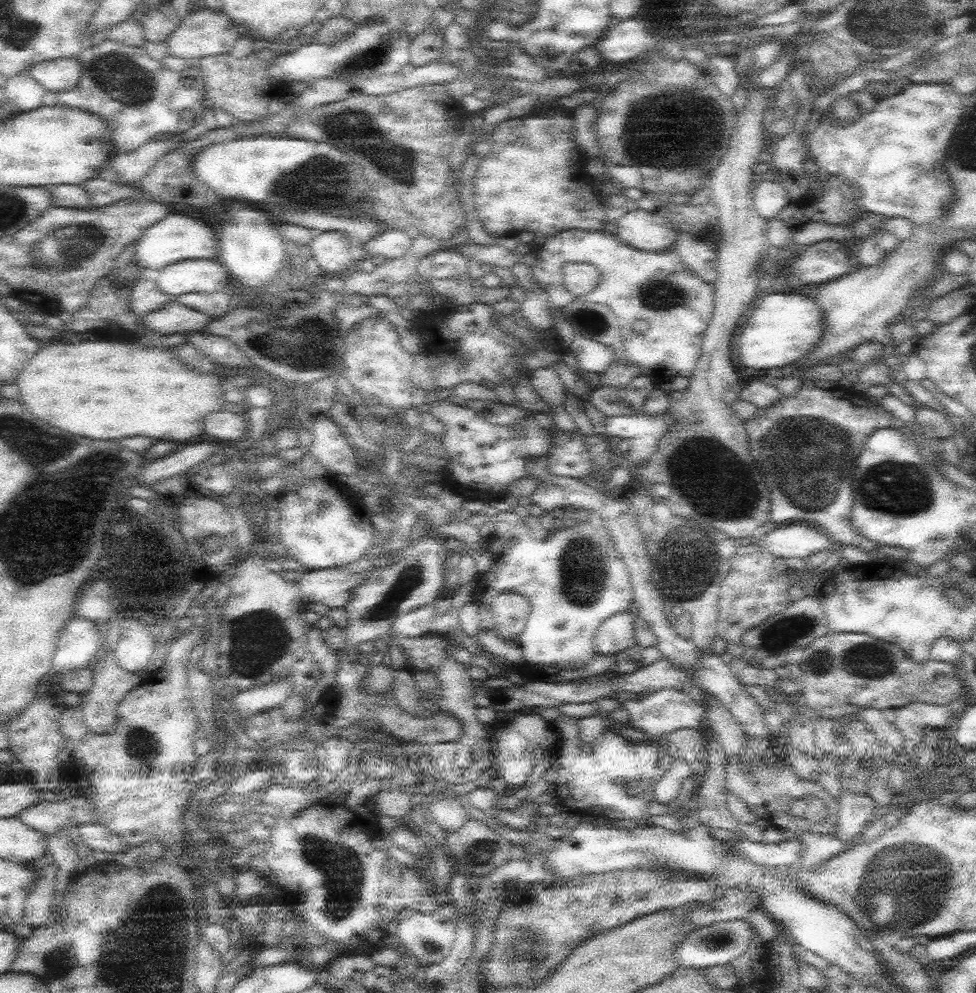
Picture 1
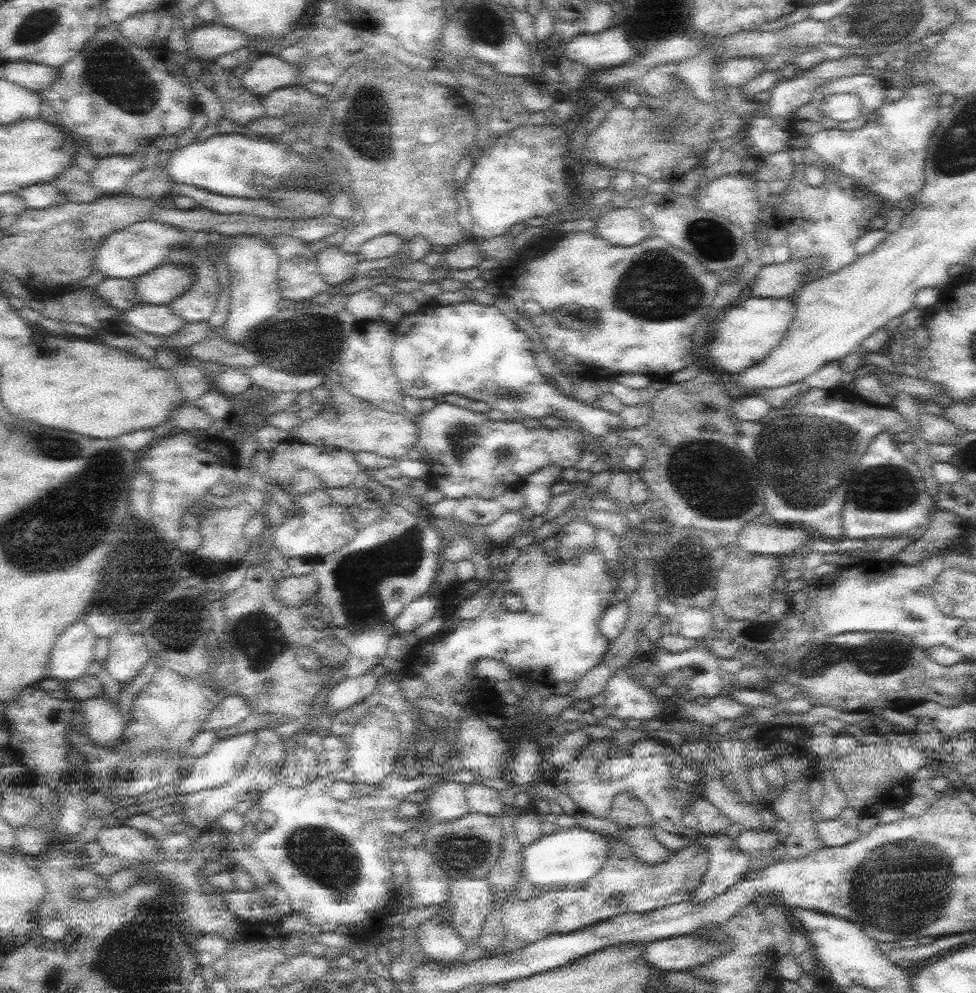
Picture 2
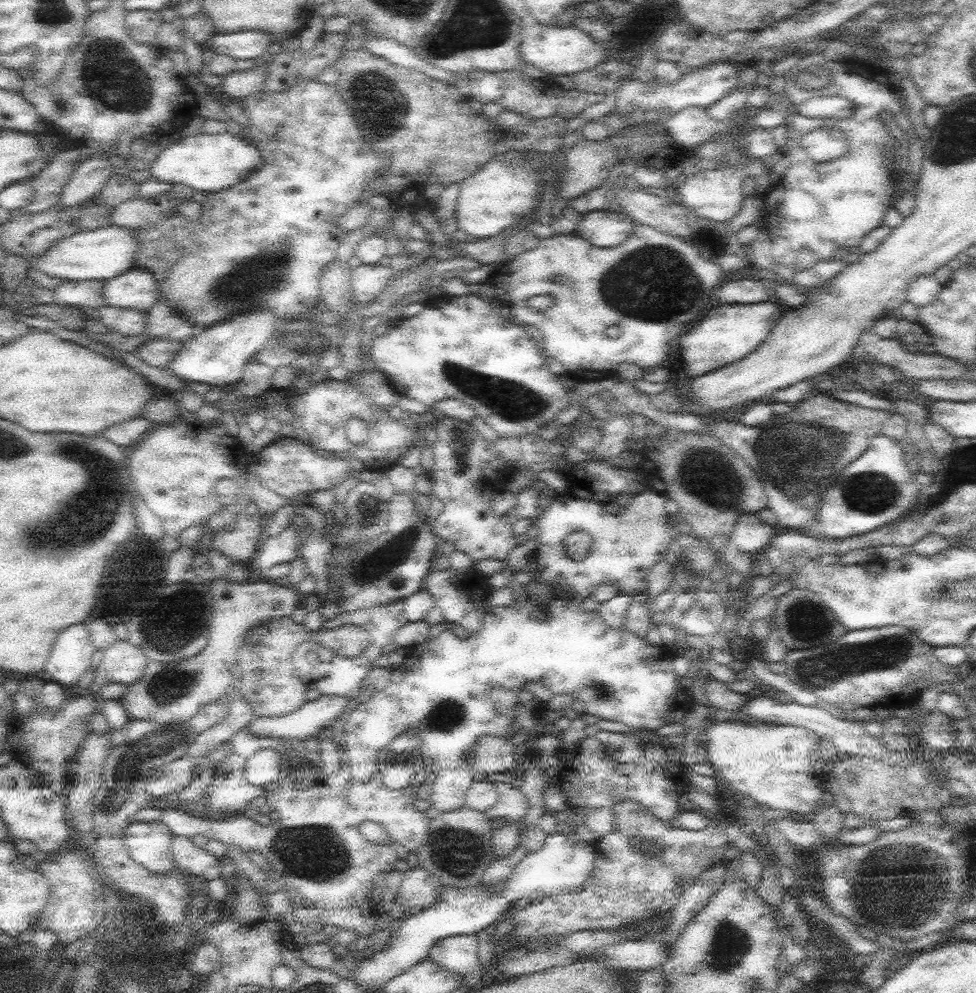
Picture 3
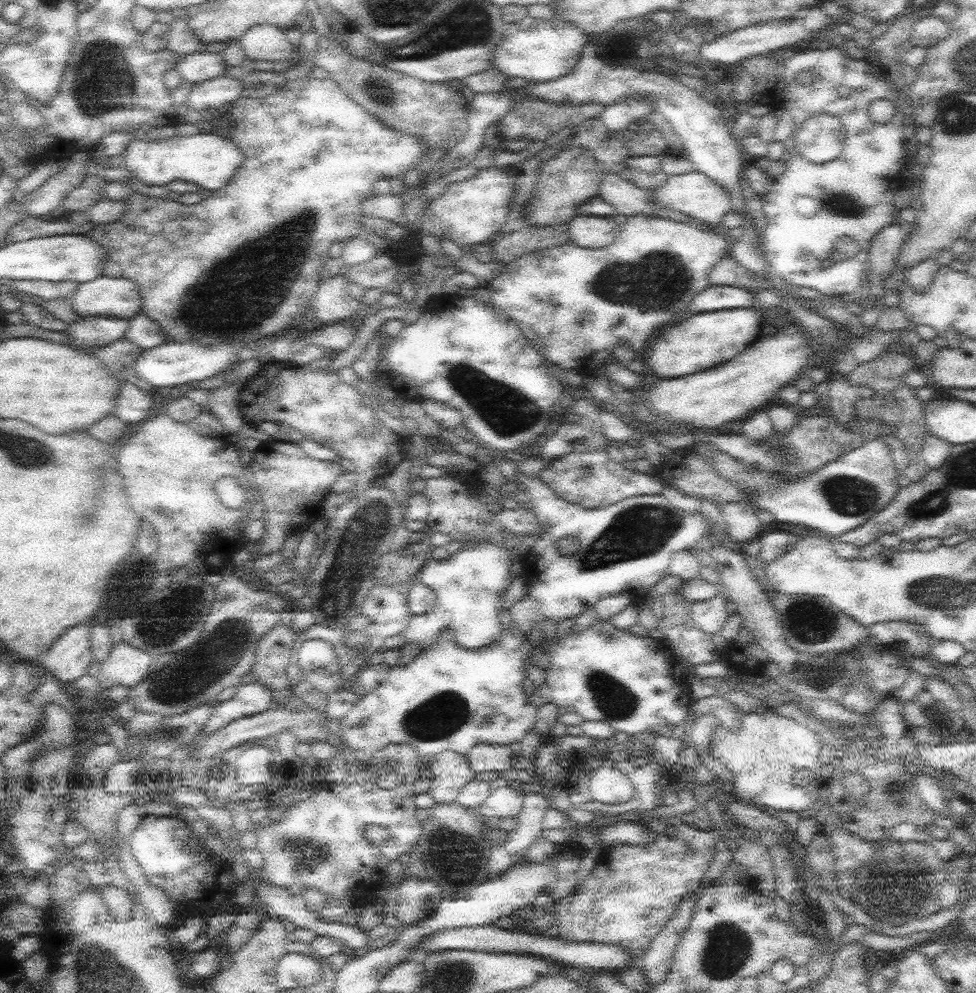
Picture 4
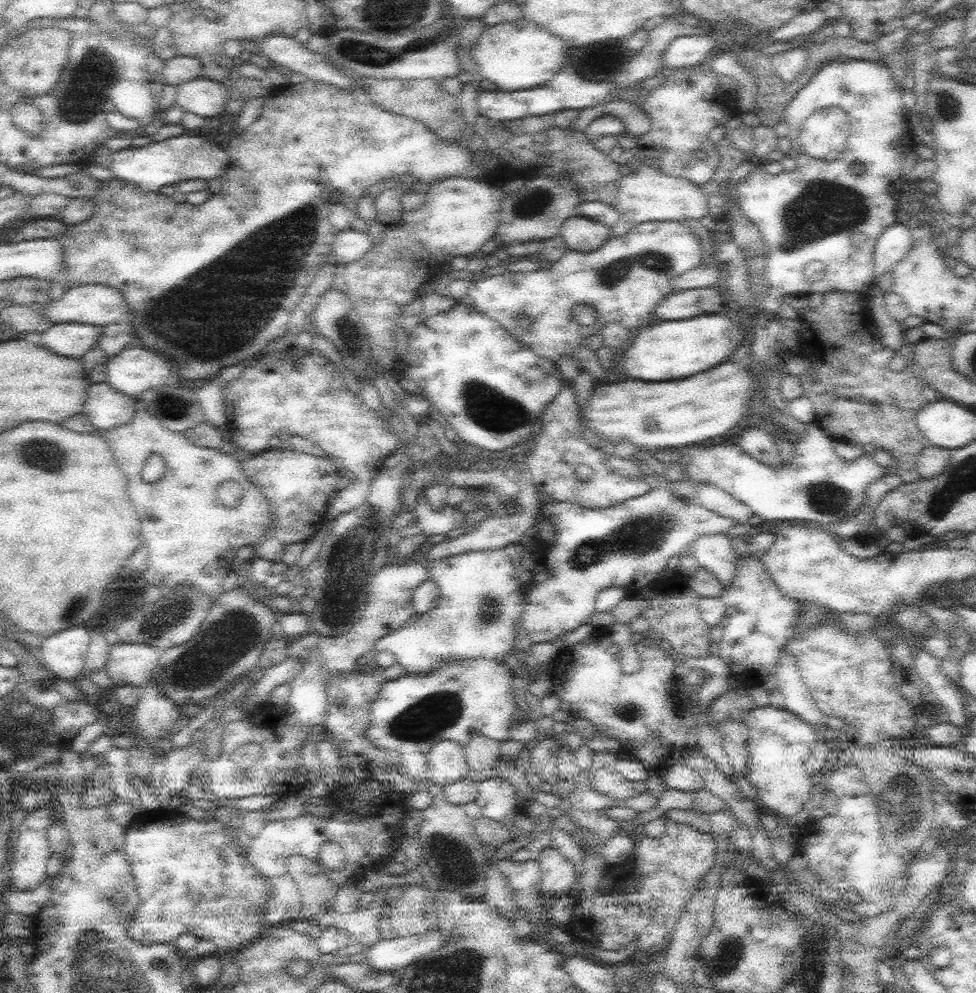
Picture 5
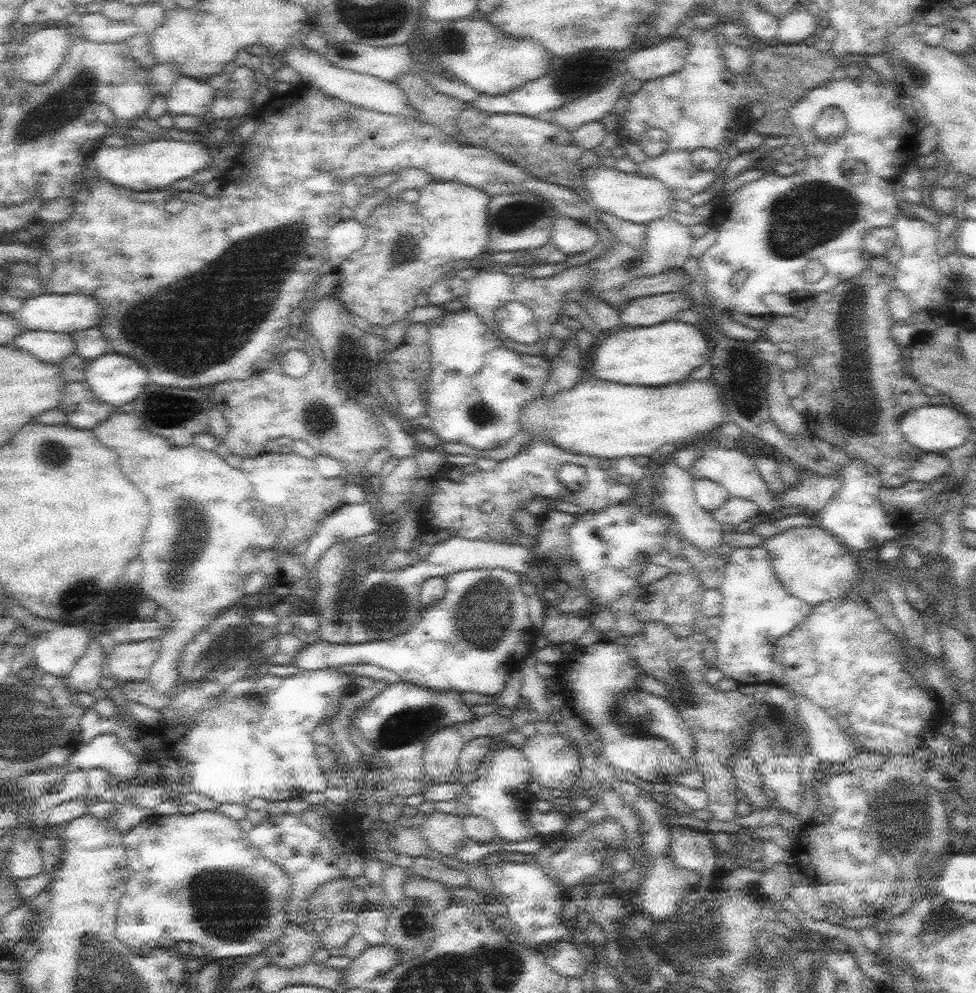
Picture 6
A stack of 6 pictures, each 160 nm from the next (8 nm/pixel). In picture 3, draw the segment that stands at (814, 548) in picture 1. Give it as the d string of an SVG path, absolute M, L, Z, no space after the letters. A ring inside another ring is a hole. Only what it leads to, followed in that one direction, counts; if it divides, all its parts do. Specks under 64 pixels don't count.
M755 513L742 514L735 523L730 542L740 552L750 552L753 556L764 552L778 531L770 526L771 522L763 521Z

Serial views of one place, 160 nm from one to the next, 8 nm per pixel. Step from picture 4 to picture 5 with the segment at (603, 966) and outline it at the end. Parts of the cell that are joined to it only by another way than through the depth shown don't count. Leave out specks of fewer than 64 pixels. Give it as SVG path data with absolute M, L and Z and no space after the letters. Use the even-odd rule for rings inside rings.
M437 929L426 936L381 939L367 951L366 957L368 964L376 970L404 970L430 953L446 947L446 943L450 943L450 938Z

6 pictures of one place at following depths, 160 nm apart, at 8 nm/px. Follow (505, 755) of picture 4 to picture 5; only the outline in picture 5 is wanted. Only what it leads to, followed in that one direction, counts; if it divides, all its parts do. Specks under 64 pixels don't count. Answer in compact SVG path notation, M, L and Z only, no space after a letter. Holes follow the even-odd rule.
M475 734L463 748L466 751L469 771L468 778L482 782L490 778L490 770L496 767L500 758L501 741Z

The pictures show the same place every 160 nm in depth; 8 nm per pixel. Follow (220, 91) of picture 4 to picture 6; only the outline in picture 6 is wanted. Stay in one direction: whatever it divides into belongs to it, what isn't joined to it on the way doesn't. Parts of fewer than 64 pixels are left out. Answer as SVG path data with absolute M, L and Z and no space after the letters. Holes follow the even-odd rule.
M182 75L168 93L168 113L174 116L204 116L214 102L216 90L203 79Z

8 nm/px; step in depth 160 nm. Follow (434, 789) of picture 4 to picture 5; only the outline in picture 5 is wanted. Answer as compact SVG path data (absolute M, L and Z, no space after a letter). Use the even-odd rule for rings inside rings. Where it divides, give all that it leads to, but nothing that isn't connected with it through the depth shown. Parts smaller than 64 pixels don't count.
M454 740L437 742L427 756L429 782L442 789L467 776L469 766L466 751Z

